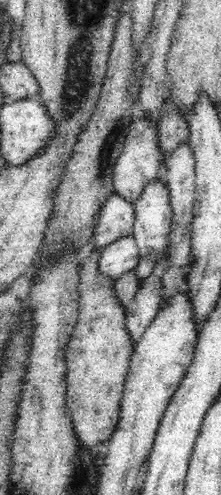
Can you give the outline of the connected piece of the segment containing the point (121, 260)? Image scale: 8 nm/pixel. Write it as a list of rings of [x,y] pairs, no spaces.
[[[134,234],[126,235],[105,245],[100,254],[100,273],[119,279],[124,273],[133,271],[140,261],[138,246]]]

